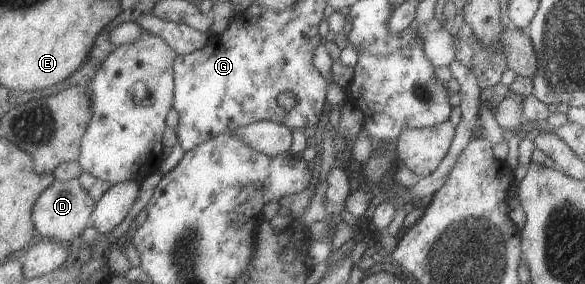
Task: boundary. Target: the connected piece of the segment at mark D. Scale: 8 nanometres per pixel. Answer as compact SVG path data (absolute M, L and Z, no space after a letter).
M80 179L67 181L56 180L51 187L48 187L35 204L33 220L38 235L47 236L57 242L68 244L76 236L80 237L86 227L90 226L92 216L95 212L97 201L88 192L87 188L80 182Z

